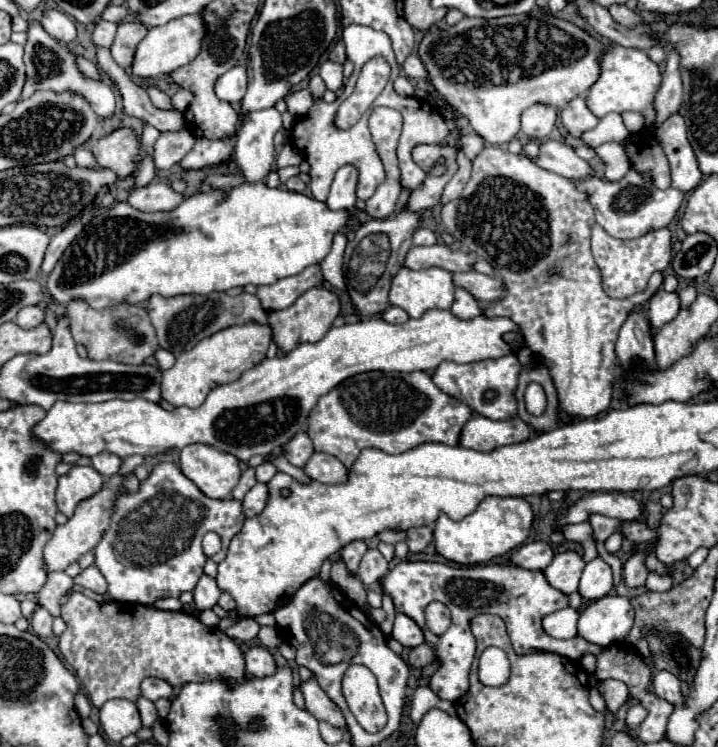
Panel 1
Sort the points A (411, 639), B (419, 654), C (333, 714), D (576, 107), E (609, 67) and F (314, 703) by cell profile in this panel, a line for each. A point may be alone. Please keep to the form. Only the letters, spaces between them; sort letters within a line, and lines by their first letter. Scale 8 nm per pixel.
A
B
C F
D
E

